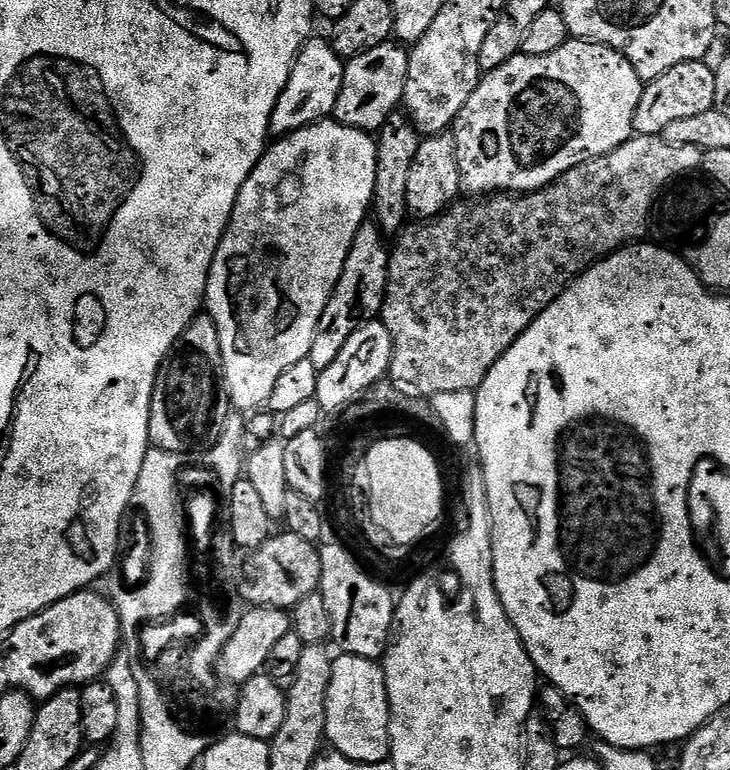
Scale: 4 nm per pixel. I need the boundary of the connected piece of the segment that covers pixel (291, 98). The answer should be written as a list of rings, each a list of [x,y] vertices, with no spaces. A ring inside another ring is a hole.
[[[309,38],[300,47],[300,53],[296,55],[296,65],[292,67],[290,78],[272,111],[271,135],[276,138],[286,136],[289,132],[302,130],[306,126],[317,124],[319,120],[331,117],[336,111],[338,94],[342,90],[344,65],[345,61],[327,39]]]

